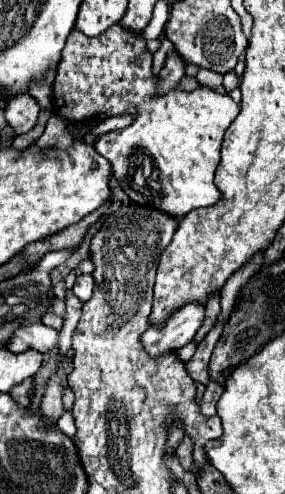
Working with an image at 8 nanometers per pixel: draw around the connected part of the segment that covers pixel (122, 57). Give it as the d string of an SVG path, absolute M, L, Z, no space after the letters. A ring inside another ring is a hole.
M122 23L108 27L98 37L88 37L74 29L72 35L68 35L62 61L56 71L52 87L52 111L70 123L86 123L98 115L134 115L132 125L100 135L94 147L112 163L114 179L132 201L148 203L180 219L192 209L214 205L220 199L220 193L214 187L214 171L220 163L222 137L238 117L240 107L228 93L218 93L208 85L198 85L194 91L182 91L180 87L174 87L168 93L158 95L158 83L160 77L152 71L152 55L148 53L144 33L128 31Z

